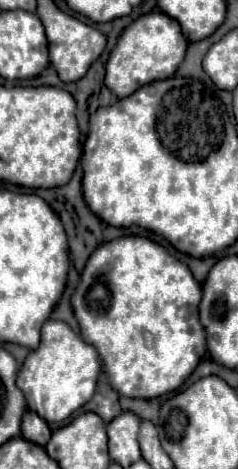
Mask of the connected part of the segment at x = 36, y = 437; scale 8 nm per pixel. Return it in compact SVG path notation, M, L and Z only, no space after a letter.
M27 411L27 413L23 415L21 435L23 435L27 441L45 447L47 441L49 441L49 437L51 437L51 429L49 429L49 425L47 425L35 411Z

